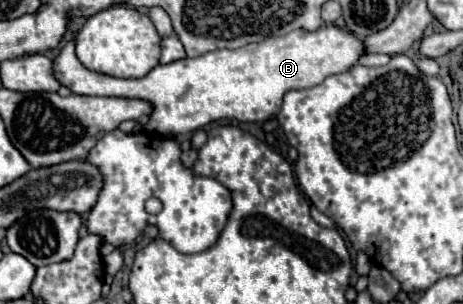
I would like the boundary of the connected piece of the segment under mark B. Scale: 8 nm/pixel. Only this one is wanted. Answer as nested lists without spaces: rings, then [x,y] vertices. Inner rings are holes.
[[[323,26],[317,32],[305,32],[305,30],[293,30],[291,34],[279,36],[279,38],[267,38],[267,42],[259,44],[247,44],[237,50],[213,50],[197,58],[183,58],[171,64],[159,64],[155,66],[147,76],[143,78],[111,78],[105,74],[97,74],[87,70],[79,58],[75,56],[75,40],[71,40],[61,54],[55,58],[55,76],[61,84],[71,88],[75,94],[89,94],[89,96],[121,96],[121,98],[137,98],[145,100],[153,106],[149,114],[149,122],[145,124],[145,130],[159,132],[159,134],[187,134],[203,128],[205,124],[221,118],[235,118],[241,122],[253,122],[253,120],[269,120],[281,110],[281,102],[285,92],[289,90],[301,90],[311,88],[323,82],[331,74],[341,74],[343,70],[349,70],[357,58],[363,54],[361,40],[351,34],[345,28],[337,26]]]

